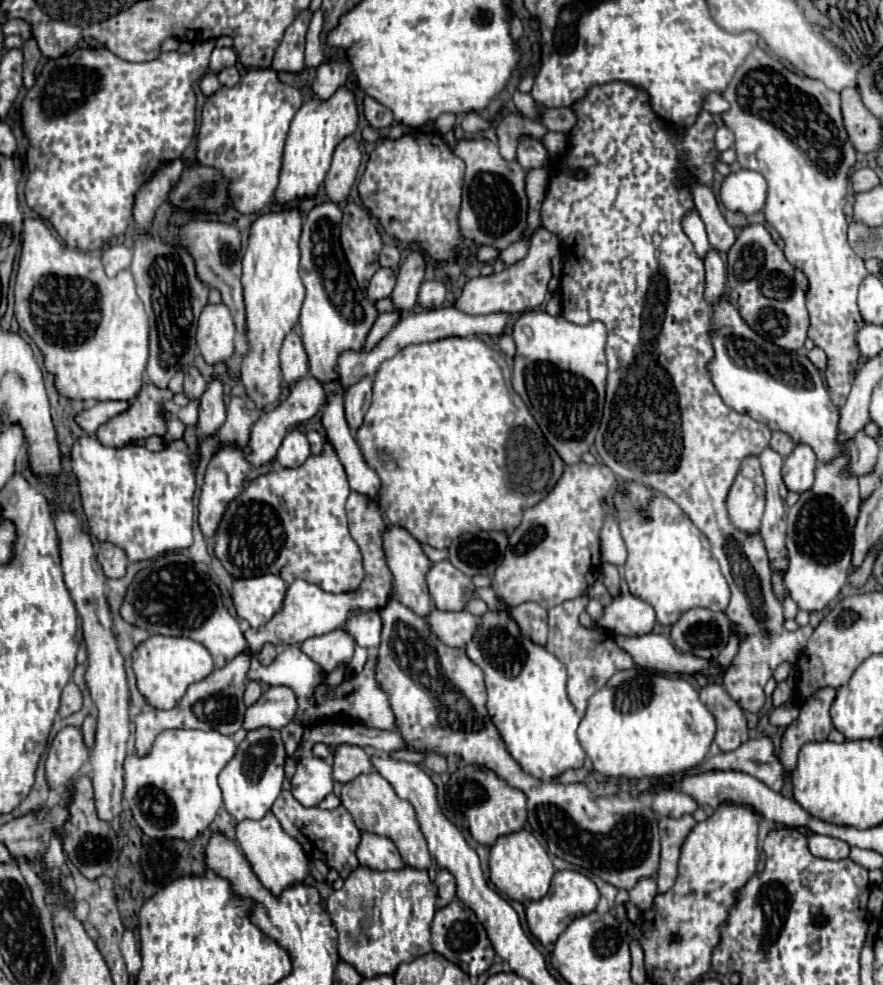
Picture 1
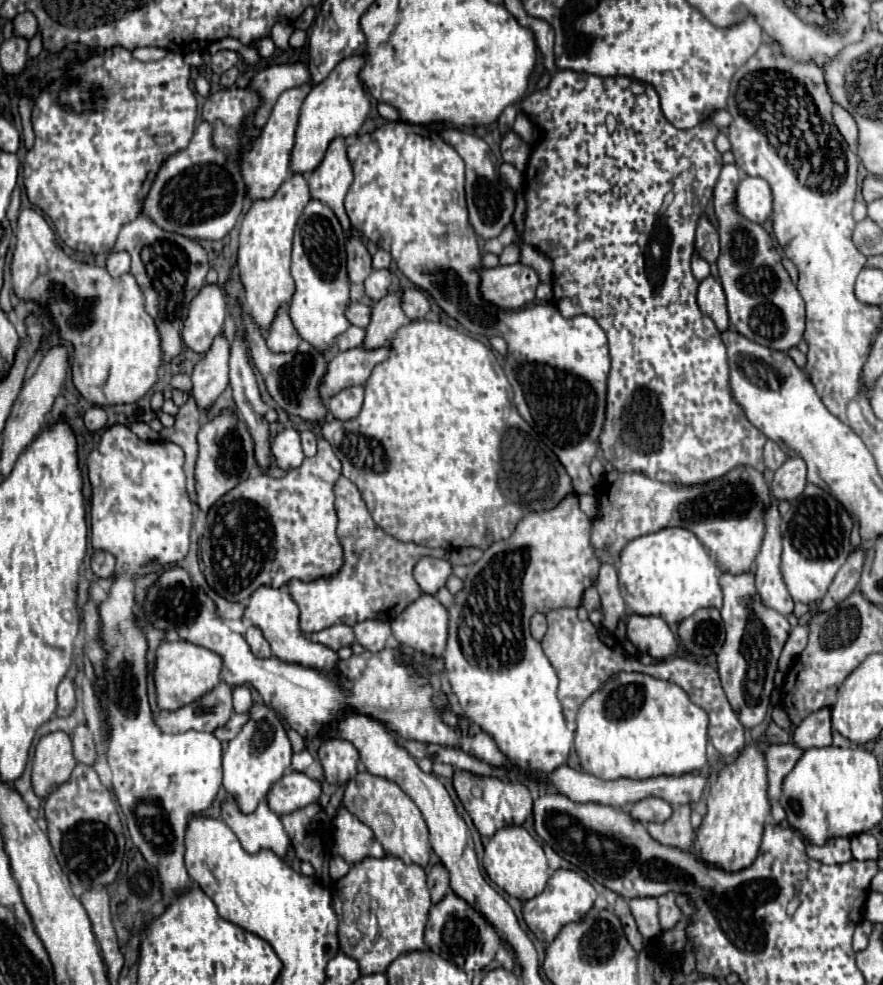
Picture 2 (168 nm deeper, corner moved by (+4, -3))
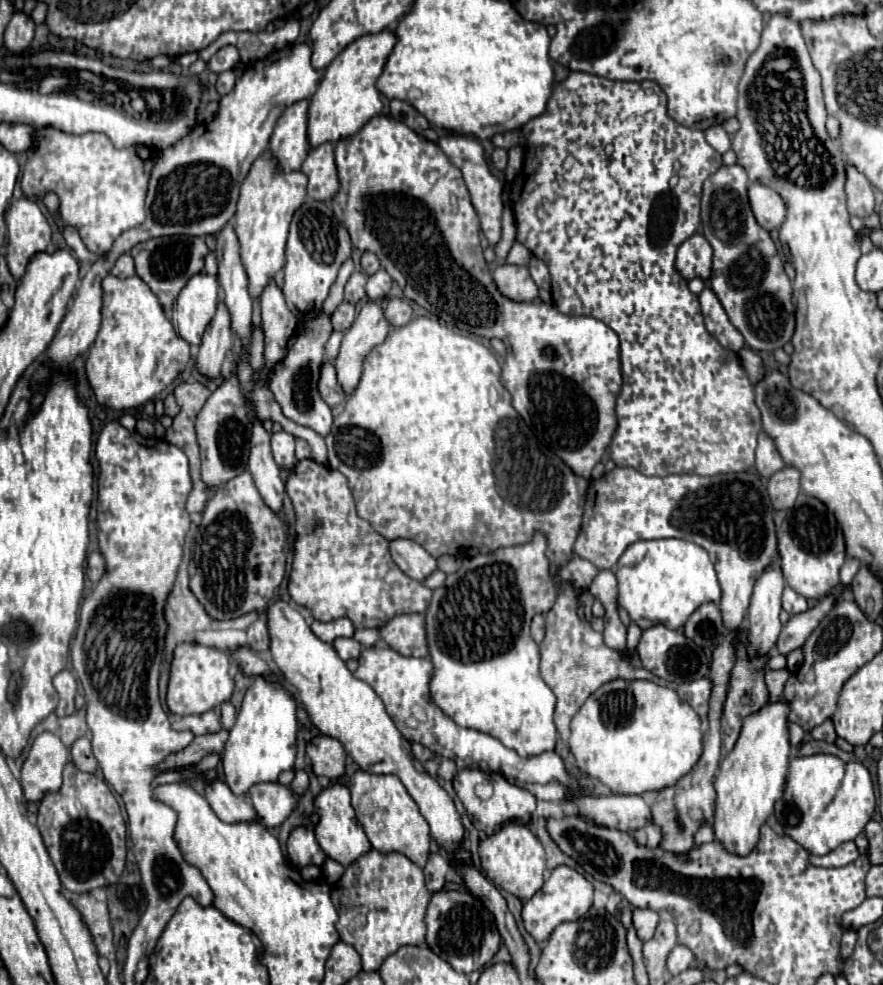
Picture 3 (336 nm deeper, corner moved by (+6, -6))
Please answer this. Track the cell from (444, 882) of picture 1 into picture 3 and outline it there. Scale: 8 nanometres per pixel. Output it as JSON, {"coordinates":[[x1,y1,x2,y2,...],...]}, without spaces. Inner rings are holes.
{"coordinates":[[432,854,428,858,428,864,424,866,424,876,426,876,426,888,432,894,442,890,446,876,448,876,448,870,450,870,450,862,442,854]]}

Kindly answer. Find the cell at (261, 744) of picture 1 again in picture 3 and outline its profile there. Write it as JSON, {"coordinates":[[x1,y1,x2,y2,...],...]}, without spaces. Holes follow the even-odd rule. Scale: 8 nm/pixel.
{"coordinates":[[256,678,248,688,236,724,230,730,222,754,226,784,236,796,246,796,254,784,276,782,280,772,290,770,296,760,296,700,284,684]]}

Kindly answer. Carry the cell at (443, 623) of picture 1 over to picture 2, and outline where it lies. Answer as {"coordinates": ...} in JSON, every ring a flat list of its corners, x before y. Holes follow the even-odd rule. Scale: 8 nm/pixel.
{"coordinates":[[422,595,392,623,394,639,428,657,440,657,448,639,448,611,432,595]]}

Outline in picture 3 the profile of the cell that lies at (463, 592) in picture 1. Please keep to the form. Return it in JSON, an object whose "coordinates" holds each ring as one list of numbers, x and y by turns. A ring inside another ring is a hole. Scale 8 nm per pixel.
{"coordinates":[[392,540,390,542,390,552,392,552,392,560,398,564,398,568,418,580,424,582,434,570,436,570,436,558,430,556,420,544,412,542,412,540]]}

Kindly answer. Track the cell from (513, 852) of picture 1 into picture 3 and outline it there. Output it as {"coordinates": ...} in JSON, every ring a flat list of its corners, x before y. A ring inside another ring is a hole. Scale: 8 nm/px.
{"coordinates":[[510,822,500,832,486,836,480,840,480,860,486,878,494,882,498,888,518,896,522,902,530,900,544,884,544,870,546,870,546,854,538,838,522,824]]}

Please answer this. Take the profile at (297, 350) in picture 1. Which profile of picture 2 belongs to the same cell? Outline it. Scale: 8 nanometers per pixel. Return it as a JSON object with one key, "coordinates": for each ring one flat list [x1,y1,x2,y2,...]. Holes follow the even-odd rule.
{"coordinates":[[280,307,276,311,276,317,270,325,270,331,266,335,266,345,274,351,274,353,290,353,292,349,298,347,300,343,300,335,292,325,292,319,288,315,286,307]]}

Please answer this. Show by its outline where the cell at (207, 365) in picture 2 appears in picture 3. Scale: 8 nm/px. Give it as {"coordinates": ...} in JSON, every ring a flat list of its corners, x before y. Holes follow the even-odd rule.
{"coordinates":[[218,304,218,312,208,324,208,330,204,332,202,346,196,358,196,368,206,378,218,378,222,372,222,362,232,348,232,330,230,330,230,318,228,310,224,310,224,304]]}

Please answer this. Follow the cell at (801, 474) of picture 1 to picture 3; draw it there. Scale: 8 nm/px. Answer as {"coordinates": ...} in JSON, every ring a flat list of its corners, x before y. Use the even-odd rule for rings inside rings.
{"coordinates":[[784,466,772,474,768,482,768,494,776,510,788,510,794,506,800,492,800,472,792,466]]}

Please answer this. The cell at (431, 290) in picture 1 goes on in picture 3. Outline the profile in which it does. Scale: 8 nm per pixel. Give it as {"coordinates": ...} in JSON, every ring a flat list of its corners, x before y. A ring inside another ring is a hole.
{"coordinates":[[390,298,384,304,384,312,388,314,388,320,392,322,394,328,408,324,412,320,412,314,414,314,410,302,404,300,404,298]]}

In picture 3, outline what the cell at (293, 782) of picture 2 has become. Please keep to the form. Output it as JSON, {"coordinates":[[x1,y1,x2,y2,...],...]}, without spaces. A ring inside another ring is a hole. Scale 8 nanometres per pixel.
{"coordinates":[[280,782,256,784,248,792,248,798,258,812,258,822,266,828,280,826,300,802,298,794,290,786,284,786]]}

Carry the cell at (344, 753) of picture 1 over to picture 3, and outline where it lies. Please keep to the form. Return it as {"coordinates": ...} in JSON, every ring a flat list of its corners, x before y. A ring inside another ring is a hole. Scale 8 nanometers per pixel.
{"coordinates":[[316,736,306,746,306,754,312,760,312,770,316,776,326,776,330,780,344,776,346,750,340,740,330,736]]}

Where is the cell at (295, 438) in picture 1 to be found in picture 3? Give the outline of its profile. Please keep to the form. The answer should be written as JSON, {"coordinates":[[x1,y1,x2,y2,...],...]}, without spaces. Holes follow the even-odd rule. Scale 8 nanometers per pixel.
{"coordinates":[[274,432,272,434,272,454,276,464,282,470,292,470,296,466,296,456,294,456,294,436,288,432]]}

